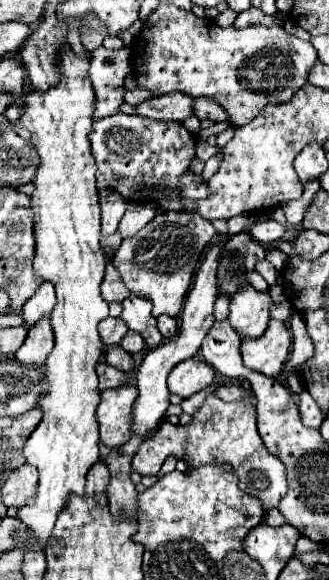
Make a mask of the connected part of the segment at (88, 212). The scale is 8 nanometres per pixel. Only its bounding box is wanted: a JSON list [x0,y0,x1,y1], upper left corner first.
[17,50,109,546]

